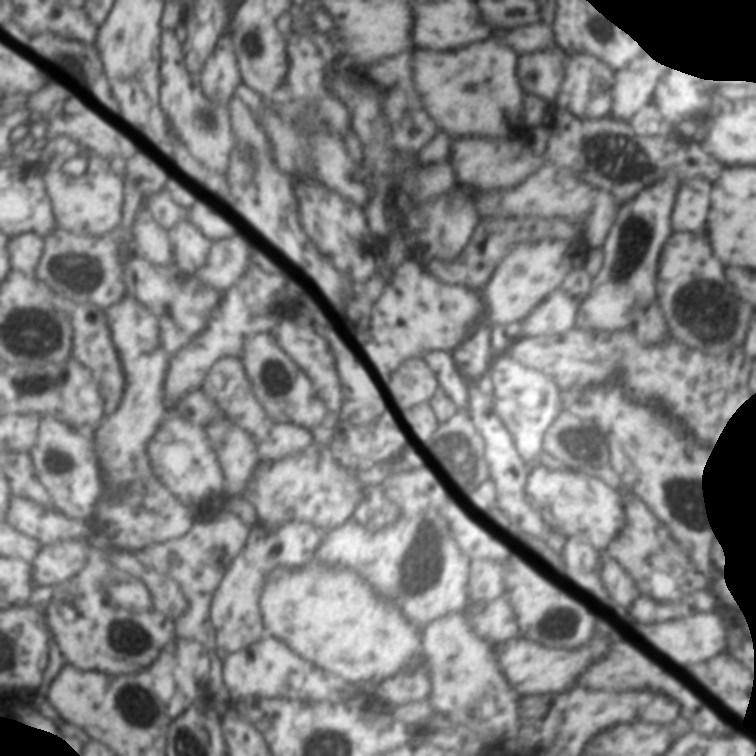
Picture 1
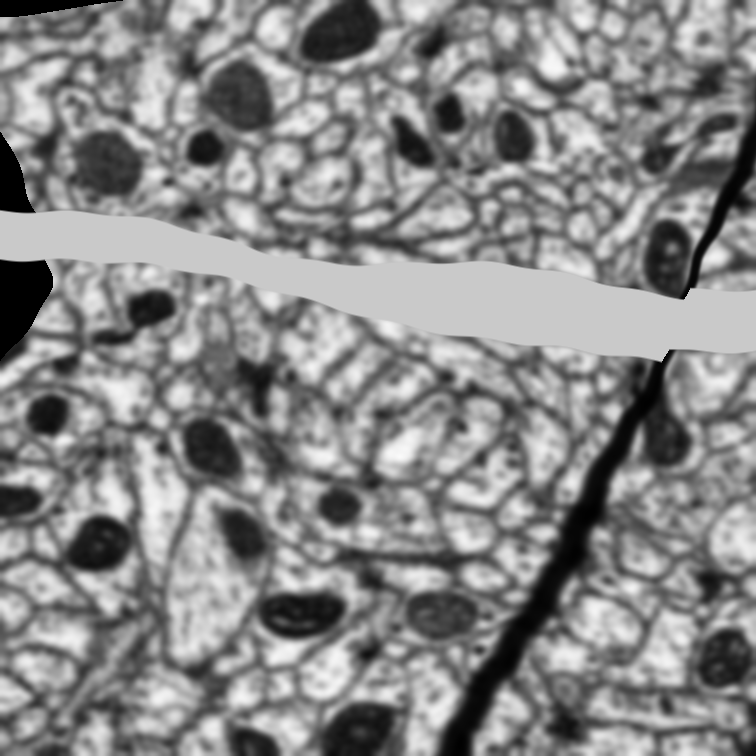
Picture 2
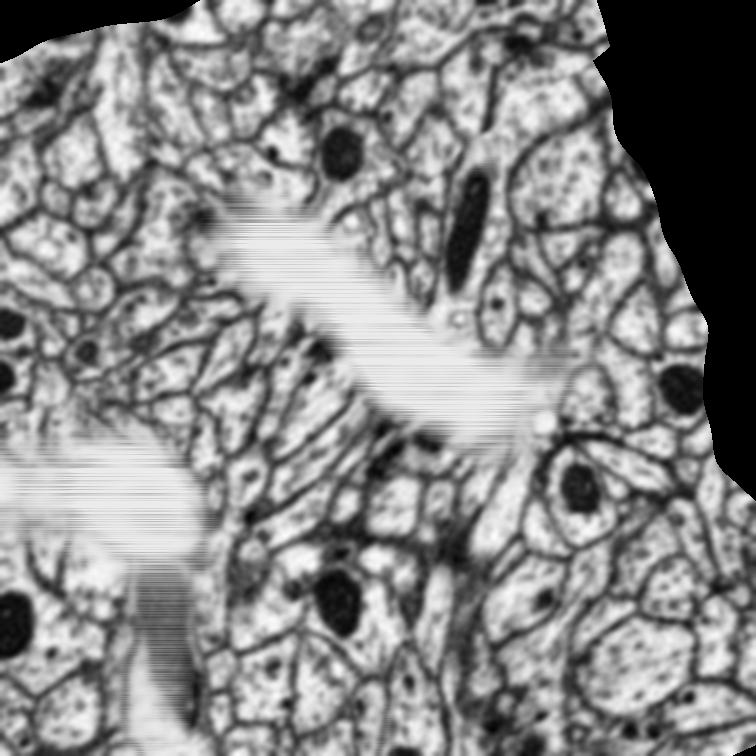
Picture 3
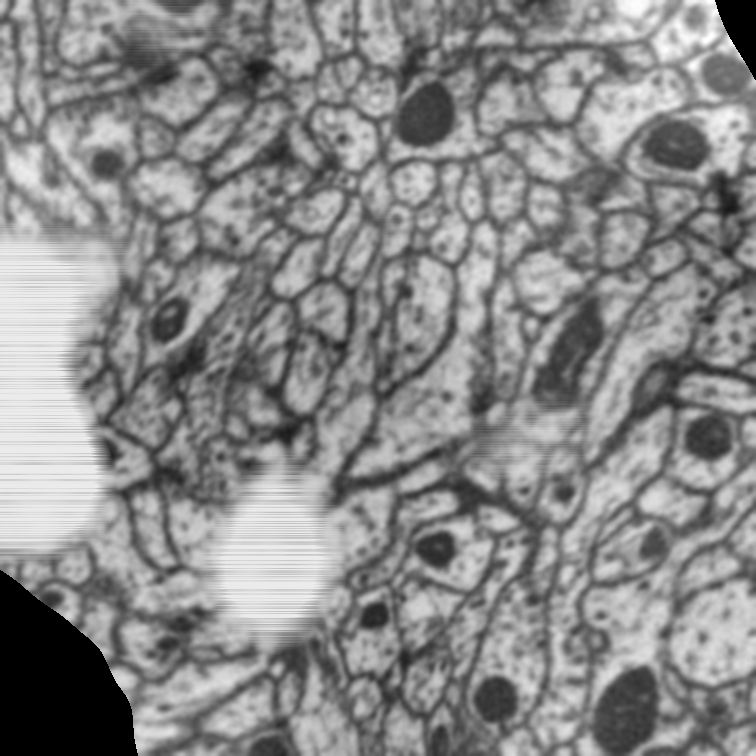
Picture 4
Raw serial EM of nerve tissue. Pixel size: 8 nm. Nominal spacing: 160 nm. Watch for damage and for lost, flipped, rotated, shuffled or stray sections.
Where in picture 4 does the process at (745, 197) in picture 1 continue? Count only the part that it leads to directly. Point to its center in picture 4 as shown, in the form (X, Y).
(718, 638)

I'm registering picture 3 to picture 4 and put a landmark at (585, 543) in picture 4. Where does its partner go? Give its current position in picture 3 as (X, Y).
(476, 597)

